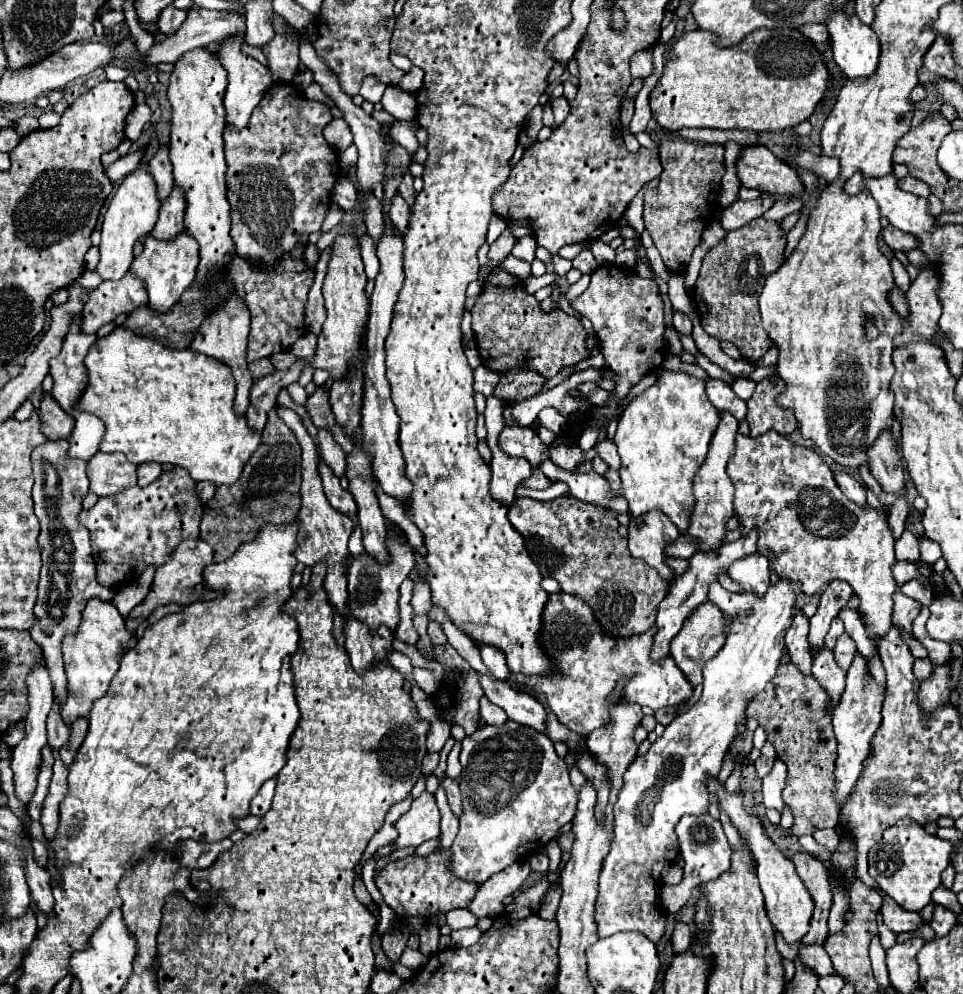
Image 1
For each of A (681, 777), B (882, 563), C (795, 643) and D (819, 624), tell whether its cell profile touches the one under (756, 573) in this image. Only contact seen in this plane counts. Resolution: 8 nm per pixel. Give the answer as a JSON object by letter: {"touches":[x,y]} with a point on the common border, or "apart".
{"A":{"touches":[755,591]},"B":{"touches":[767,558]},"C":"apart","D":"apart"}

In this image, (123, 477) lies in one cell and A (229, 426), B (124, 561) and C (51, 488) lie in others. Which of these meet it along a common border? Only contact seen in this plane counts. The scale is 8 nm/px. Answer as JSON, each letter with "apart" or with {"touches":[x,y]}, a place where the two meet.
{"A":{"touches":[120,453]},"B":{"touches":[118,491]},"C":{"touches":[87,476]}}

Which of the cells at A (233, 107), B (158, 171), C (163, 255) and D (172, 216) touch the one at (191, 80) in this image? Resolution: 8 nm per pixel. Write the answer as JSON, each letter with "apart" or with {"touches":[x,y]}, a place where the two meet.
{"A":{"touches":[225,87]},"B":{"touches":[171,164]},"C":{"touches":[198,250]},"D":{"touches":[184,204]}}

